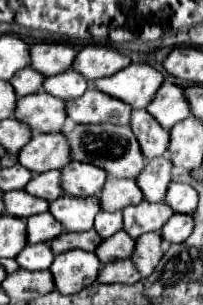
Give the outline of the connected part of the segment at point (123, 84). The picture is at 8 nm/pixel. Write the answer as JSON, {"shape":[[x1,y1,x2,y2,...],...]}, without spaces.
{"shape":[[131,63,129,67,117,71,111,77,101,77,95,81,89,81,89,87,95,87,97,91,103,91,115,99,121,99,123,103,131,105,133,109,145,107,149,99,153,99,157,87,161,87,163,75,145,63]]}

